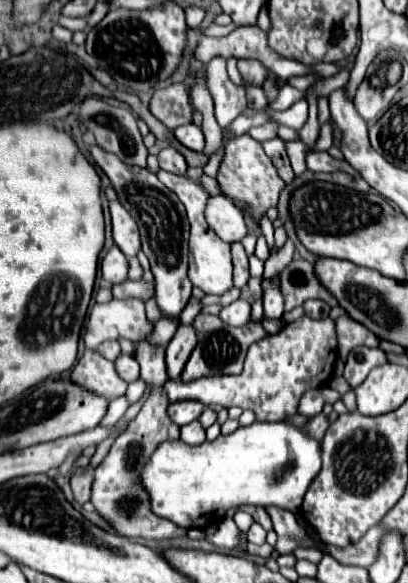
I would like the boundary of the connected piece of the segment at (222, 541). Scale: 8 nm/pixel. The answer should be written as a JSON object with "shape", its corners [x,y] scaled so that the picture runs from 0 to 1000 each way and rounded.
{"shape":[[[547,889],[532,913],[507,919],[502,926],[512,933],[522,933],[527,940],[542,940],[542,943],[571,943],[581,940],[581,919],[586,919],[586,906],[576,902],[576,895],[566,889]]]}

